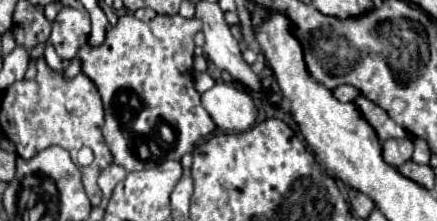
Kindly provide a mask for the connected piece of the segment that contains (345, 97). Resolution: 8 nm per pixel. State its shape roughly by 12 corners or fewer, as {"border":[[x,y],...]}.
{"border":[[337,86],[333,96],[341,102],[353,102],[359,92],[351,86]]}

